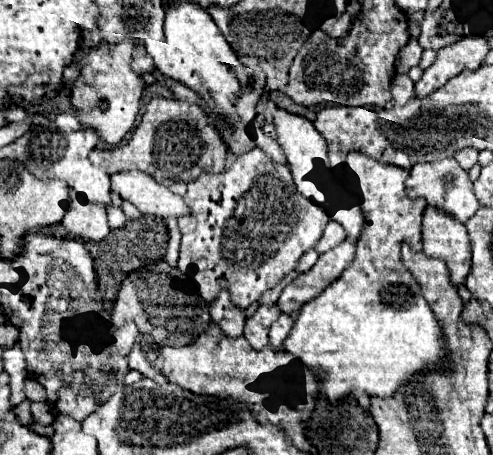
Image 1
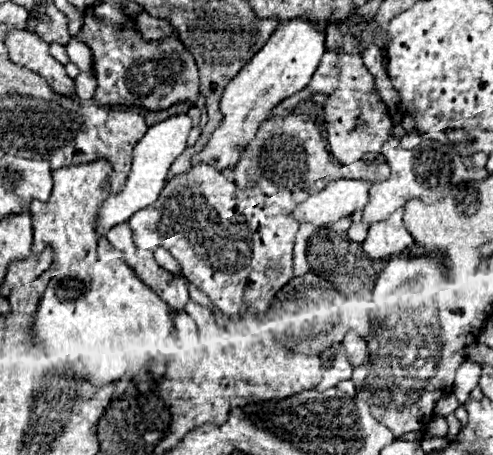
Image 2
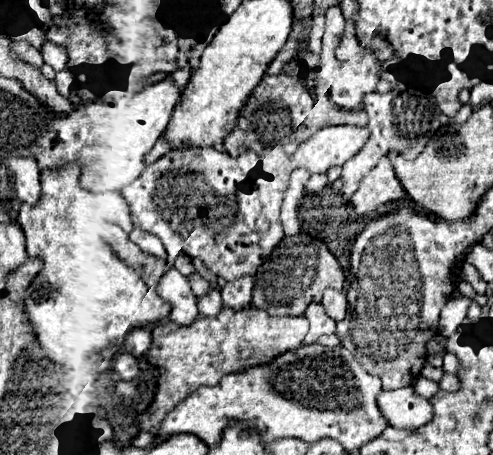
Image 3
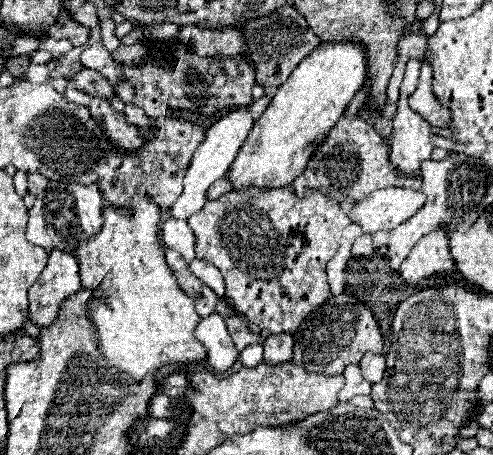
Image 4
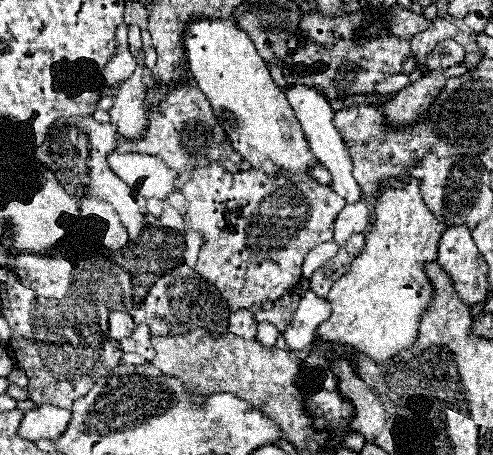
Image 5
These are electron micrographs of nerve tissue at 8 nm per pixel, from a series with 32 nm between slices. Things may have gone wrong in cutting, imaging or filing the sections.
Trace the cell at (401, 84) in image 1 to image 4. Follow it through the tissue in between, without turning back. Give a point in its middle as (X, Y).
(134, 114)

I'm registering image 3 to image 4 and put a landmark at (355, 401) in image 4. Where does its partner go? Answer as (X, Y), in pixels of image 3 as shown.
(320, 341)

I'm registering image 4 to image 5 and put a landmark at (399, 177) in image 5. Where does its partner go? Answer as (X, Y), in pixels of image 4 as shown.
(125, 211)

